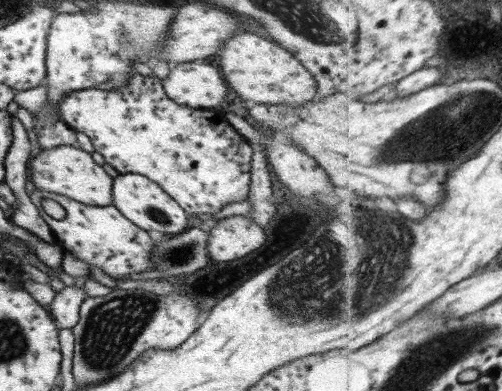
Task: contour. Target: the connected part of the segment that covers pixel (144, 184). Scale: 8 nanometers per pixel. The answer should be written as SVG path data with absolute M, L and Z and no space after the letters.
M114 174L112 205L134 225L146 230L164 232L166 236L181 234L187 227L187 217L181 205L173 201L157 184L140 174Z

